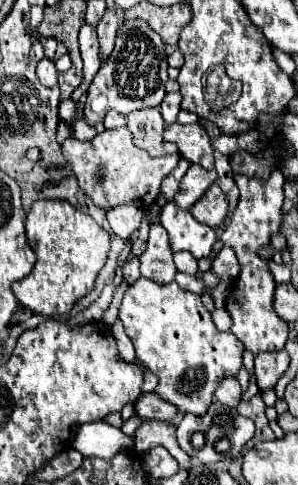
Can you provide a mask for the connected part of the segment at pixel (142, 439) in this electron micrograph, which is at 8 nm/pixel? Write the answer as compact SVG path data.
M145 419L141 427L135 431L135 447L139 451L149 451L153 447L163 445L183 469L191 469L191 457L185 455L177 443L175 437L175 425L169 421L157 421L157 419Z

